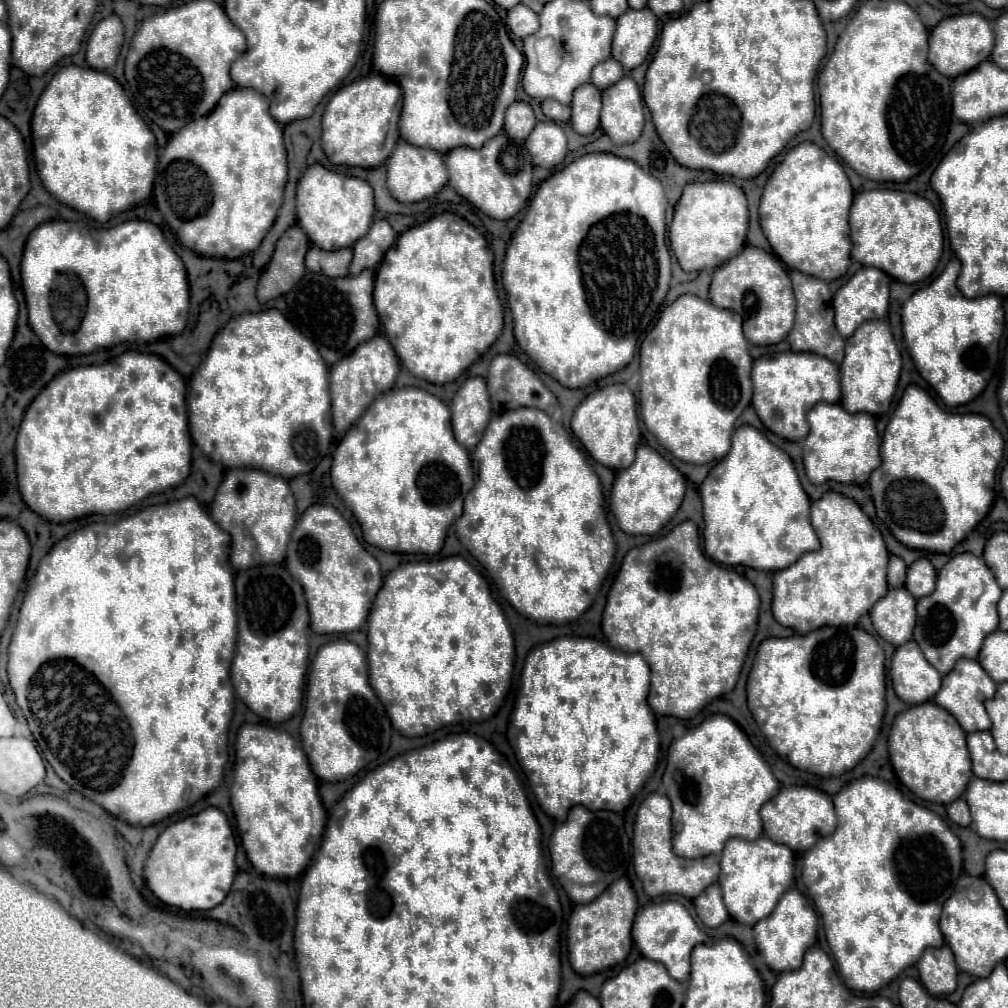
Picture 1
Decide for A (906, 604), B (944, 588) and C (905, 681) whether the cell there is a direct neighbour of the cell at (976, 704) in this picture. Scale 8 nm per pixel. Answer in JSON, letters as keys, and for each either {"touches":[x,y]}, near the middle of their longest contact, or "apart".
{"A":"apart","B":{"touches":[957,660]},"C":{"touches":[938,687]}}

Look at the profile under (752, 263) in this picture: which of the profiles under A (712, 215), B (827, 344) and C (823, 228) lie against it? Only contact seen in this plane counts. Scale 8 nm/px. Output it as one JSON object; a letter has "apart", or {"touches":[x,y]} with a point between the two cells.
{"A":{"touches":[729,258]},"B":{"touches":[791,282]},"C":{"touches":[780,259]}}

